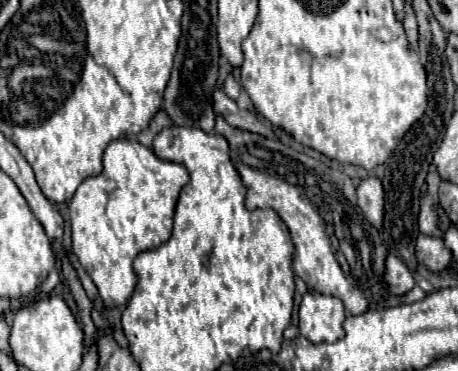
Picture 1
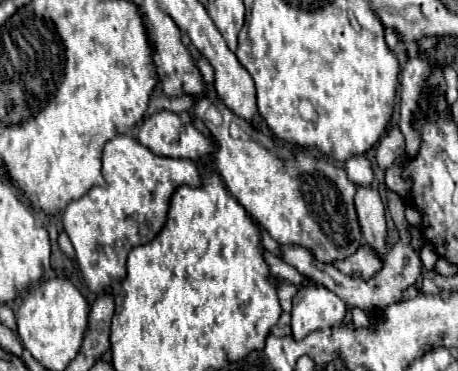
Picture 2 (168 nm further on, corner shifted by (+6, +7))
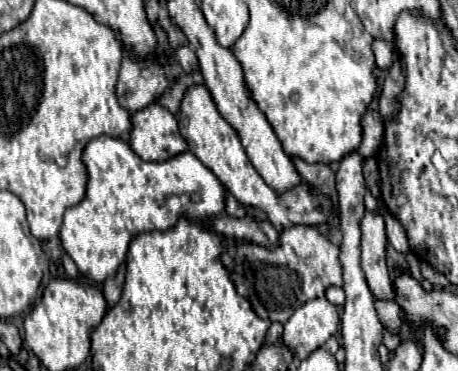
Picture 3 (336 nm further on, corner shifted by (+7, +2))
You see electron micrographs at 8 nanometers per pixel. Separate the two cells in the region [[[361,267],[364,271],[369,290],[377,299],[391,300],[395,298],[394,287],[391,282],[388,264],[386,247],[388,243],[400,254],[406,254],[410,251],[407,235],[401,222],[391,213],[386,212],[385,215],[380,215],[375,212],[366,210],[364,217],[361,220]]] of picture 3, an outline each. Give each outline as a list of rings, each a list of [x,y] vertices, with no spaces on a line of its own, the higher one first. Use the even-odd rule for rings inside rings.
[[[366,210],[360,227],[361,267],[369,284],[369,290],[377,299],[394,299],[392,277],[387,268],[386,247],[388,242],[383,216]]]
[[[386,212],[382,215],[385,222],[385,233],[387,242],[400,254],[406,254],[410,251],[407,235],[401,222],[391,213]]]

